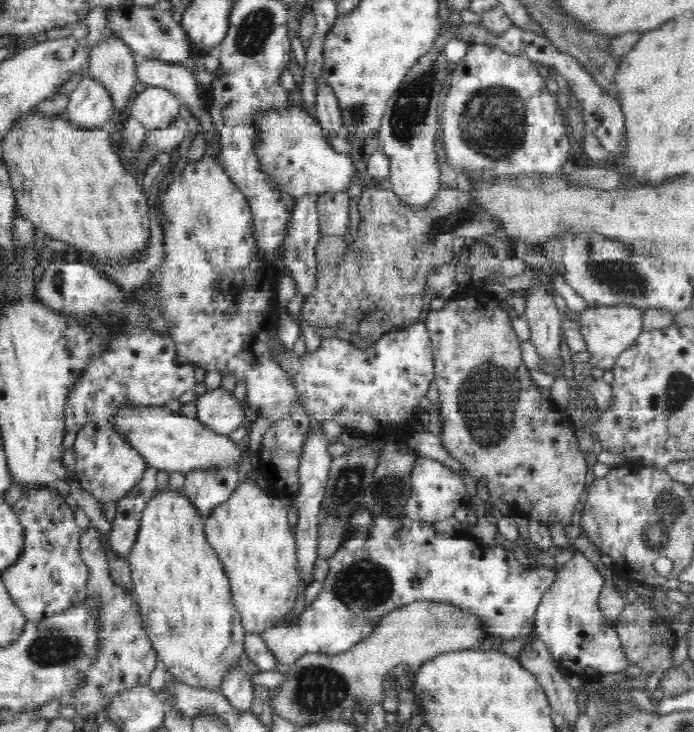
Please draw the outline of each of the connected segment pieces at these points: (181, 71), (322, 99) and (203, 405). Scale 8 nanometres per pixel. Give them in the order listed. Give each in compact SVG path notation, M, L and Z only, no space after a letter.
M158 60L136 62L137 80L173 92L181 104L197 118L207 141L207 153L216 156L220 151L219 136L215 135L215 125L207 102L200 98L201 92L197 76L190 66L181 63L167 63Z
M321 74L315 84L315 105L318 125L323 129L327 142L330 142L332 137L338 136L343 121L334 91L332 87L328 87L326 79Z
M222 388L210 390L196 400L197 419L218 434L228 435L245 424L244 406L232 392Z

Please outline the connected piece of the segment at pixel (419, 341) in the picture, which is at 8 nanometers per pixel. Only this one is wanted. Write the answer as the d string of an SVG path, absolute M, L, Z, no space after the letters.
M416 319L410 326L406 328L401 328L399 330L395 330L394 332L389 332L386 336L382 336L377 342L374 342L372 346L366 348L366 350L361 350L361 348L355 348L353 344L346 342L346 340L339 339L338 337L330 337L325 338L321 342L319 348L314 352L306 351L302 356L298 356L294 349L288 349L282 341L278 341L275 346L275 350L277 350L277 357L275 358L275 362L285 370L285 374L289 376L289 378L293 379L294 388L298 391L299 402L305 408L305 411L310 414L311 418L319 421L321 424L325 421L334 420L334 422L338 422L342 427L348 429L356 429L358 431L362 431L364 436L366 436L366 440L374 439L384 439L386 441L390 439L396 438L406 438L406 433L412 429L413 418L420 411L420 401L421 398L426 396L430 383L434 380L434 361L433 361L433 348L432 341L430 341L430 333L429 329L426 328L426 320Z

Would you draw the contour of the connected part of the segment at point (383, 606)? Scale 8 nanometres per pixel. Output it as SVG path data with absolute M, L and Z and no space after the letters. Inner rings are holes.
M364 506L352 513L350 530L344 544L338 548L329 564L328 576L323 580L323 588L312 604L304 609L298 619L286 616L284 622L275 628L268 628L261 638L269 650L278 658L280 669L289 668L304 654L336 655L366 640L377 628L380 620L390 612L398 610L418 600L449 602L463 611L477 614L483 620L486 636L496 635L503 641L514 637L535 633L535 614L542 596L549 591L556 578L556 572L541 565L531 569L522 565L512 550L494 544L494 552L484 552L474 540L452 538L438 534L434 524L422 519L390 518L389 512L374 515ZM418 578L420 584L414 586L412 580Z

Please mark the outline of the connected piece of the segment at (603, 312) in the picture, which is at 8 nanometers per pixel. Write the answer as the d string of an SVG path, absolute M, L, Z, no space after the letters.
M606 305L601 307L588 307L580 313L578 321L580 332L586 341L586 351L590 353L588 362L594 368L610 370L616 358L624 352L642 332L642 316L645 312L634 305Z

